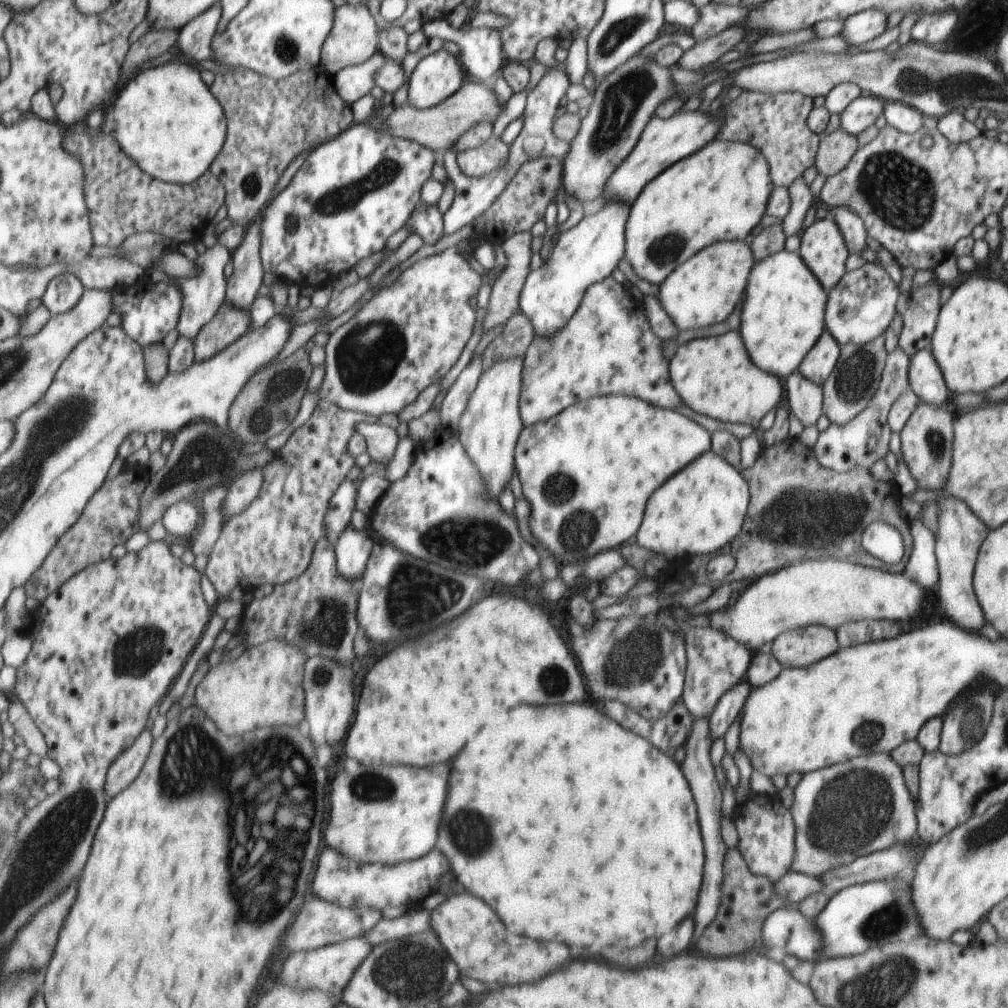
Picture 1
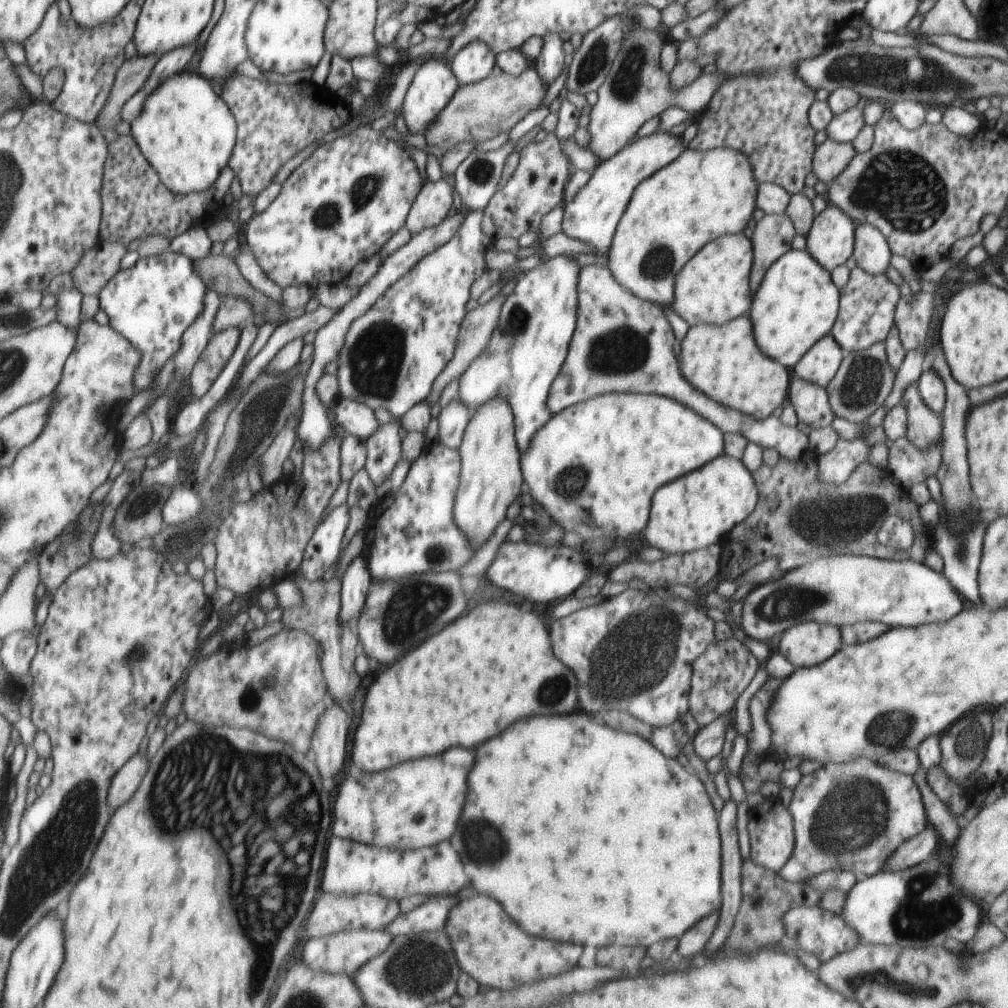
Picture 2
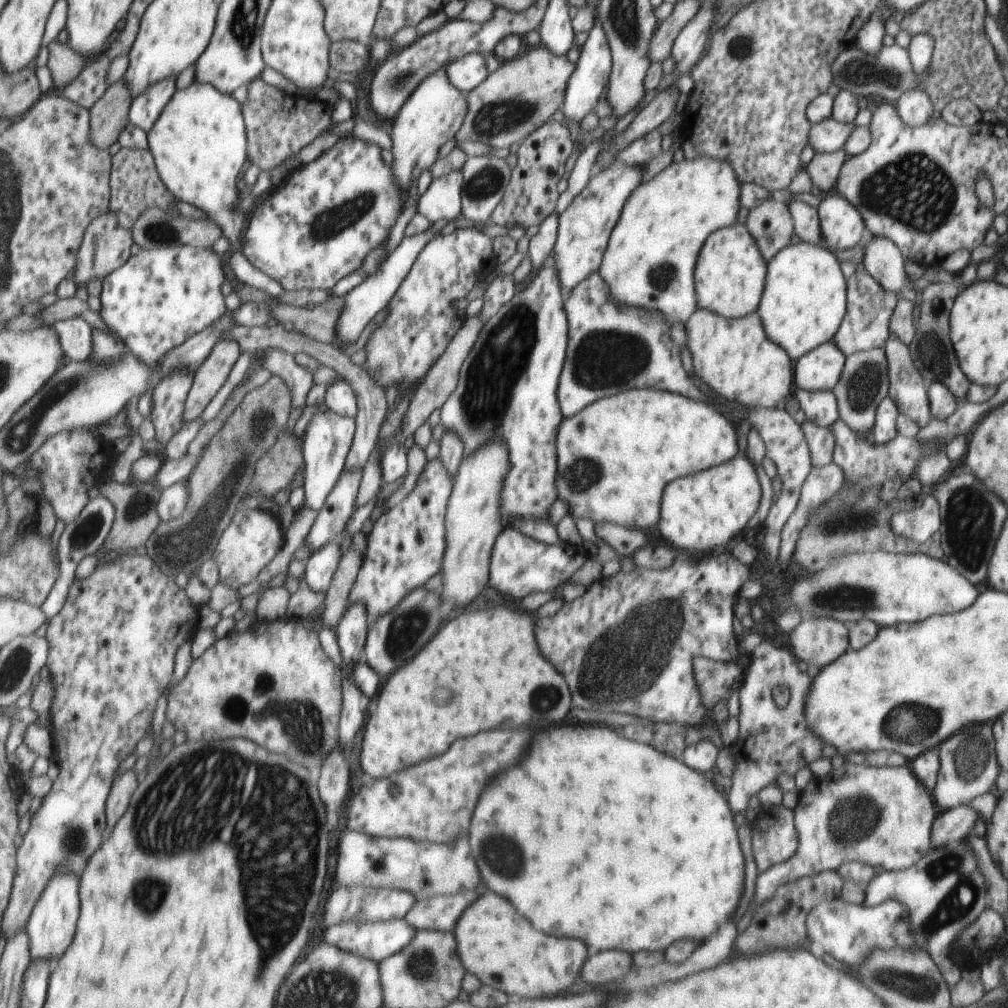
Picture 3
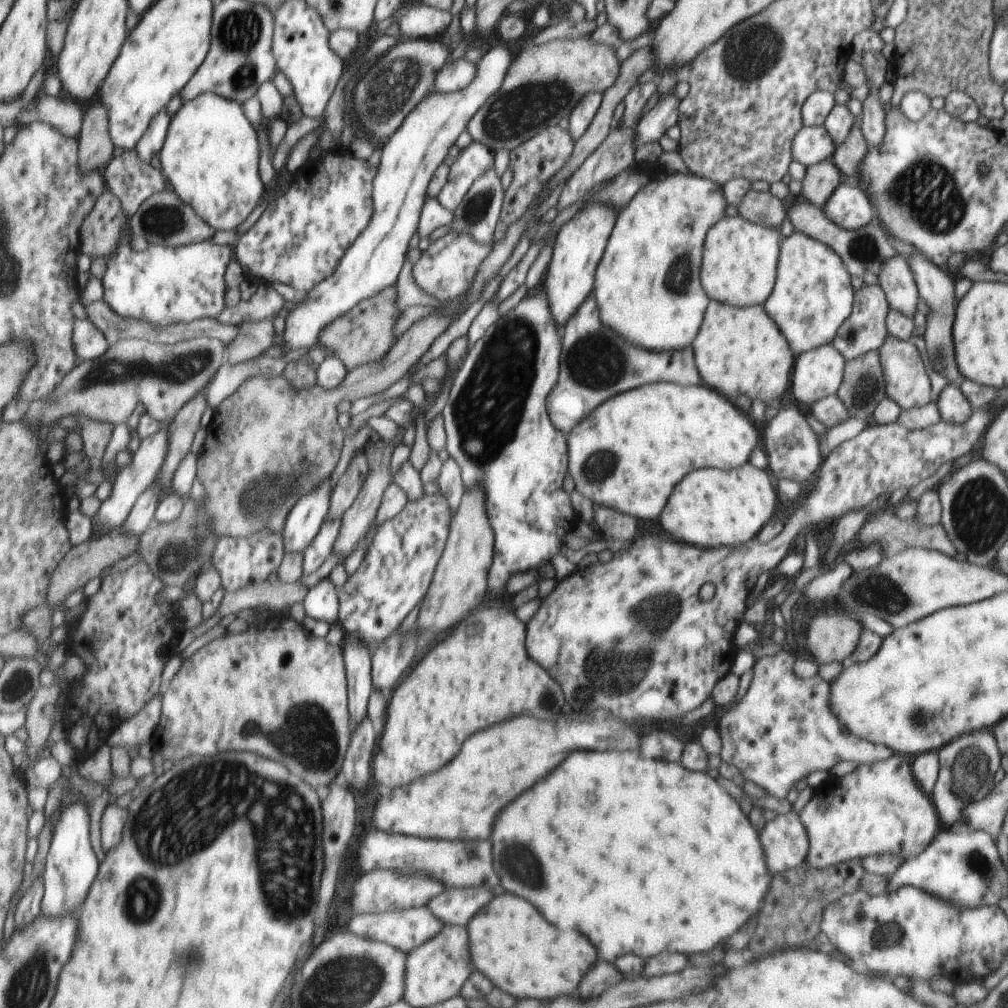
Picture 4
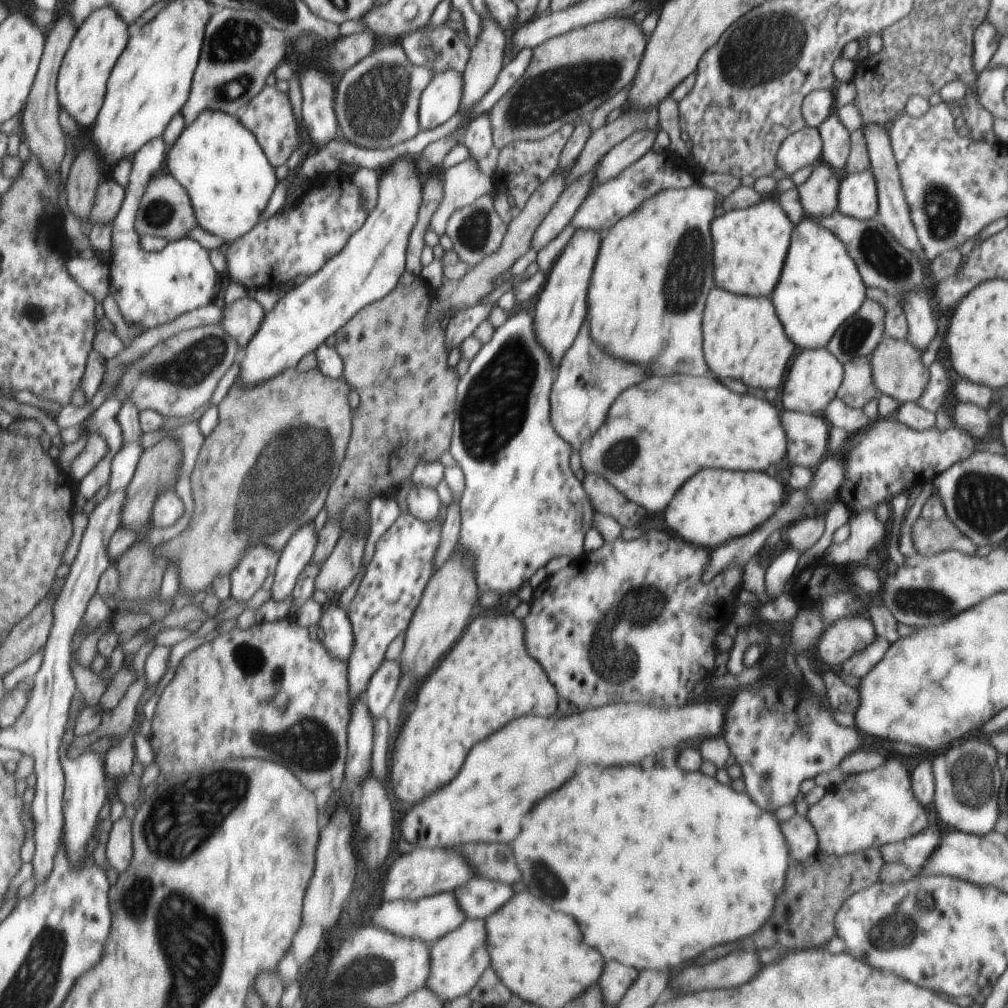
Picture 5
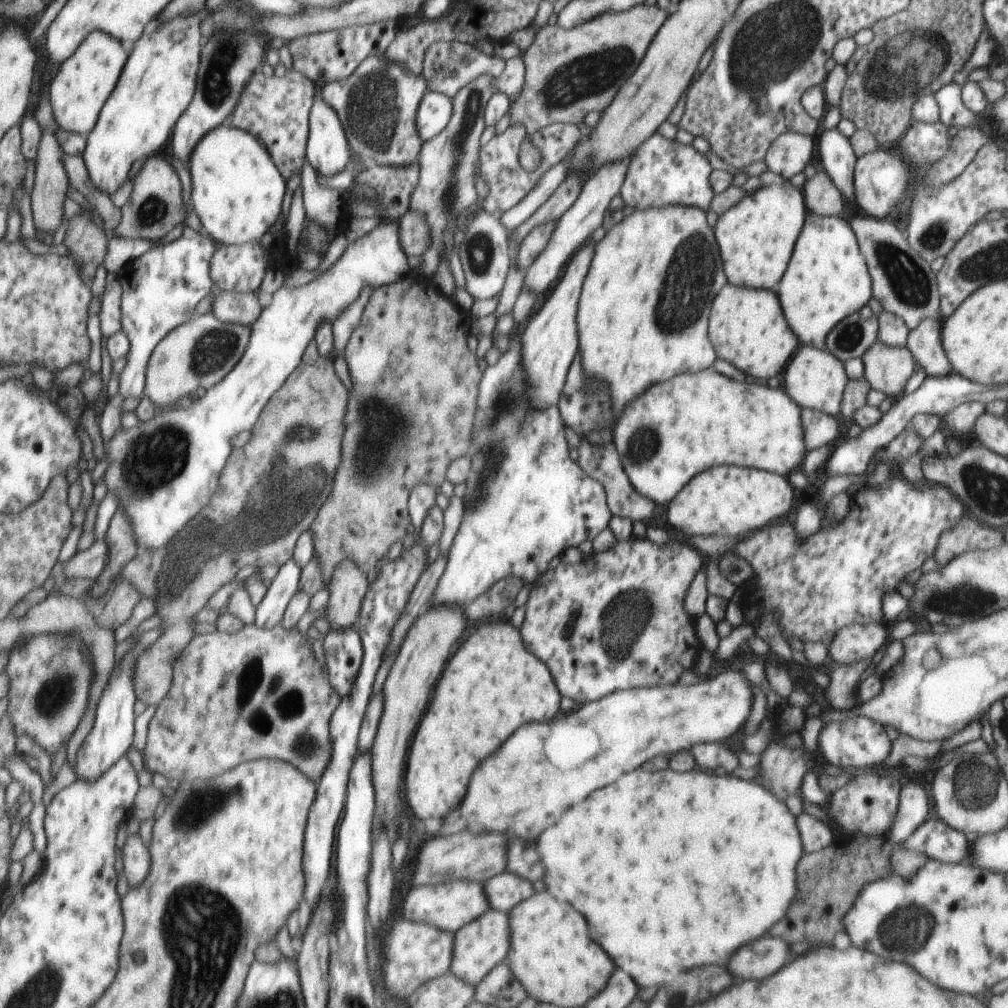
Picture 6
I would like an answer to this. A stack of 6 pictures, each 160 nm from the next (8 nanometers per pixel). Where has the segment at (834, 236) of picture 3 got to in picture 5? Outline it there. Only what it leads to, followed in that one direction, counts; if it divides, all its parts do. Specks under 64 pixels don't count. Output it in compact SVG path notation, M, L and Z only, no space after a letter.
M868 169L860 173L841 174L838 182L836 210L845 216L866 221L879 210L876 181Z

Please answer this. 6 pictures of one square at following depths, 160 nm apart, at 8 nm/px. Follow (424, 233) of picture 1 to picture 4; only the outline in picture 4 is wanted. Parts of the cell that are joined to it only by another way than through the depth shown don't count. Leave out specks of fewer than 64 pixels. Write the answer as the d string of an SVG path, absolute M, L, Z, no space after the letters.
M471 139L448 168L446 182L437 194L437 203L452 214L469 192L471 184L487 172L487 168L493 168L494 155L483 142Z

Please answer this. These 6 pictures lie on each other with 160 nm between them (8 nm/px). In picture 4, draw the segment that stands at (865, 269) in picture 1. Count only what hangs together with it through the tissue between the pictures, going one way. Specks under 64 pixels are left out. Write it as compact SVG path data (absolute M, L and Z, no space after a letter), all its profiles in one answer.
M878 284L874 286L864 285L863 288L857 290L857 304L853 304L853 316L849 316L849 320L845 320L845 328L841 328L841 332L837 332L837 340L832 341L832 346L840 352L841 357L845 361L856 359L865 355L865 352L878 351L884 344L885 339L885 314L887 310L887 302L885 302L884 290Z

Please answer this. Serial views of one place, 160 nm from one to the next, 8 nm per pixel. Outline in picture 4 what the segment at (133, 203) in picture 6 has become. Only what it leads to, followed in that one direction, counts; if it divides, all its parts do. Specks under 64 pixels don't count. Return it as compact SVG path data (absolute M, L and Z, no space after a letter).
M165 190L153 194L141 204L141 208L132 216L132 234L144 238L148 244L183 247L189 244L212 241L216 230L197 214L193 206L186 204L174 190Z

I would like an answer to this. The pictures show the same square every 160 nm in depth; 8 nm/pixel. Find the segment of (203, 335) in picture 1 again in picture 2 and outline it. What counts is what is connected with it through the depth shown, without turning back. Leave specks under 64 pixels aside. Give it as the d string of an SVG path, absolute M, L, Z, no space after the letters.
M231 327L212 334L189 380L191 392L197 399L209 392L221 371L227 366L240 343L241 333L239 328Z

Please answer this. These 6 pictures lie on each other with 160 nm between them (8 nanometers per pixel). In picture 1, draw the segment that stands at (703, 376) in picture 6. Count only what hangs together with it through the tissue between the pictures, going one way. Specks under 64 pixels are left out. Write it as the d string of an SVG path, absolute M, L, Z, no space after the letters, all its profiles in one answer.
M601 395L589 398L583 402L572 404L563 411L558 412L555 416L547 420L525 426L521 431L520 438L516 444L516 472L520 480L522 498L529 504L529 516L526 524L529 527L531 536L534 536L544 549L553 556L557 568L567 566L568 564L577 564L583 562L589 557L596 555L598 552L609 549L620 549L623 544L634 542L634 536L637 536L643 506L647 502L647 496L663 484L669 476L673 476L677 470L687 466L693 459L710 450L712 439L709 434L693 420L674 412L673 410L661 410L651 404L641 402L637 397Z

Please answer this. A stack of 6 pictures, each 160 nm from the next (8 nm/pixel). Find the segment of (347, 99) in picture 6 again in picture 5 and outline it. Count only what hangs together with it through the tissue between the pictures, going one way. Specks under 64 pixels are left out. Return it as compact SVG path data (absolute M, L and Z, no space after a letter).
M398 43L384 46L360 60L342 76L336 88L336 113L344 138L357 147L385 149L393 144L405 142L417 134L417 100L428 86L431 69L417 66L405 56L402 46Z

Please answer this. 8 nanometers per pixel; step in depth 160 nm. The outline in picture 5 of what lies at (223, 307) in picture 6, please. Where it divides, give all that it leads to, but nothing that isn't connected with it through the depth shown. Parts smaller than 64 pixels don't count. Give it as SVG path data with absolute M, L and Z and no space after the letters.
M255 298L237 299L224 308L223 328L237 341L241 354L259 332L266 314Z

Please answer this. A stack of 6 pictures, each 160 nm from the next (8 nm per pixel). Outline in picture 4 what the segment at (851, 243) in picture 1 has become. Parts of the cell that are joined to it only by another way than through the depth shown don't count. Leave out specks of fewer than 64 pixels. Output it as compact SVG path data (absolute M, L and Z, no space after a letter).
M897 255L883 262L877 274L877 282L884 290L884 296L888 297L891 310L899 312L901 316L913 318L913 314L917 312L919 292L906 258Z

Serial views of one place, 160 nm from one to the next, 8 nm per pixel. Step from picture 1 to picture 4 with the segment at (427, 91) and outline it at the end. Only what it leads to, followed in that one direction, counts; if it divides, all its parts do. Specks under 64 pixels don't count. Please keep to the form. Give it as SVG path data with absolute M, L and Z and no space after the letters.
M499 44L493 48L486 48L485 54L481 56L476 66L476 77L465 89L457 92L449 92L449 94L429 94L425 96L425 100L421 100L419 104L406 116L404 123L397 128L395 134L383 144L383 156L381 156L381 164L379 166L377 176L373 182L373 219L369 227L355 242L353 247L345 254L344 259L337 266L333 276L325 278L323 282L317 284L309 293L305 294L302 300L296 300L295 308L290 311L286 318L286 327L282 334L282 340L288 350L306 348L307 350L315 348L317 343L321 342L321 334L329 328L329 324L333 324L335 320L339 320L341 316L345 316L351 312L353 308L357 308L357 304L361 304L363 300L369 300L377 294L393 287L393 282L397 280L397 274L401 270L403 264L403 254L407 254L407 242L411 238L411 234L417 228L417 220L419 220L419 208L423 204L425 198L425 186L427 182L431 182L432 177L436 173L436 169L440 167L444 158L448 155L448 150L456 143L457 136L464 132L469 120L472 119L481 106L499 90L501 82L505 78L505 72L509 70L509 64L513 62L516 51L509 44Z

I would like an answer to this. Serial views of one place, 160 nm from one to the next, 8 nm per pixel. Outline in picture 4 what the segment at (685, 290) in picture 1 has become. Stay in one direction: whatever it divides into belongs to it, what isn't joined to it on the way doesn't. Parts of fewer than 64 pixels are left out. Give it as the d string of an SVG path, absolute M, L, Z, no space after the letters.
M733 212L707 230L699 280L708 300L729 306L763 305L776 282L777 263L782 241L776 224L755 224Z

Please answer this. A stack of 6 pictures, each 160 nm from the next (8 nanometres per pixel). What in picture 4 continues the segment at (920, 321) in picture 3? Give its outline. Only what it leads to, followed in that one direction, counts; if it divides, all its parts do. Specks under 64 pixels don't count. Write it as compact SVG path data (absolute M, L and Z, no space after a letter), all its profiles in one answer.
M913 250L912 254L906 258L913 281L917 286L919 297L927 304L927 316L923 342L925 343L925 356L931 364L931 368L947 378L949 383L958 384L961 380L960 374L955 364L953 346L951 340L951 326L954 316L956 302L953 301L954 284L950 280L946 270L938 268L931 263L919 250Z

